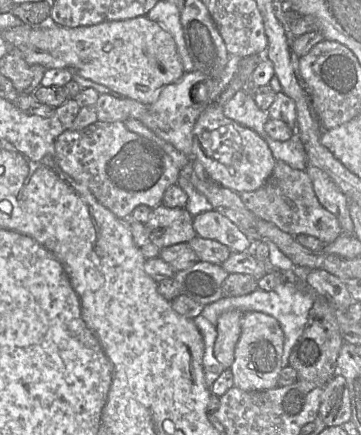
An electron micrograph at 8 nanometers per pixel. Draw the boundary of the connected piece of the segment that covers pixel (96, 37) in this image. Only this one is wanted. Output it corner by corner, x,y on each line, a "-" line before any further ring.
146,16
76,28
54,24
32,28
27,43
17,47
28,64
68,69
145,105
154,103
165,86
185,73
172,35

